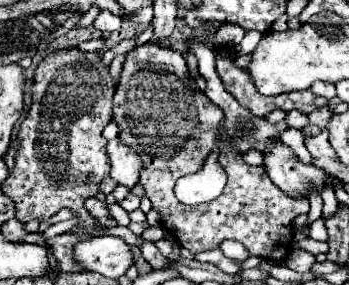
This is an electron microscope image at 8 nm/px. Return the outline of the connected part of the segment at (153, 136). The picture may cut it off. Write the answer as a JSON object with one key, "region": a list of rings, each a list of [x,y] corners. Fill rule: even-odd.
{"region":[[[144,43],[126,53],[120,81],[114,93],[112,121],[120,133],[118,139],[130,145],[142,159],[140,185],[162,217],[162,227],[190,253],[216,249],[222,241],[240,241],[248,257],[260,257],[280,263],[292,249],[292,221],[300,213],[308,213],[310,205],[304,197],[288,197],[270,181],[264,167],[248,165],[230,135],[220,131],[224,113],[192,81],[186,59],[158,43]],[[218,147],[220,163],[228,173],[222,195],[204,205],[182,205],[174,195],[174,185],[182,175],[196,173],[210,151]]]}

